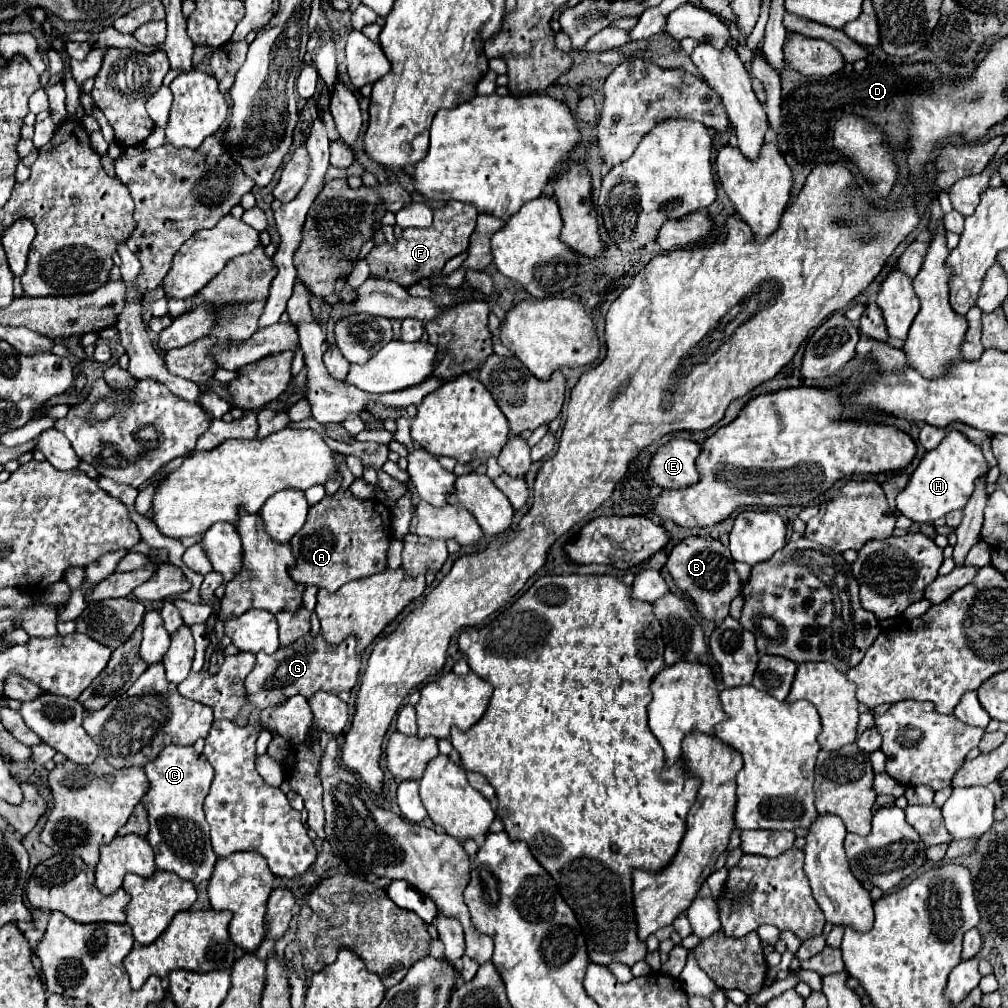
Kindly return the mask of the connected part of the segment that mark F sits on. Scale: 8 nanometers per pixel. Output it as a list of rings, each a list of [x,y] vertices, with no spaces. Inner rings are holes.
[[[449,201],[443,207],[435,209],[431,227],[405,229],[403,241],[397,241],[395,245],[385,243],[385,245],[373,249],[367,255],[369,269],[373,275],[389,277],[389,279],[397,281],[399,285],[409,287],[409,285],[417,283],[419,279],[423,279],[435,271],[441,271],[441,267],[445,265],[447,259],[451,259],[467,249],[469,235],[473,233],[473,227],[475,227],[475,219],[477,219],[477,209],[473,205]]]

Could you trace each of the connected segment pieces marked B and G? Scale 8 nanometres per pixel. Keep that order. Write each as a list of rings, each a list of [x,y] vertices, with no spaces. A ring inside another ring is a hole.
[[[685,537],[671,549],[667,569],[675,585],[697,603],[695,607],[703,619],[721,621],[729,615],[729,603],[739,595],[741,579],[733,567],[729,549],[721,541],[711,537]]]
[[[307,633],[295,643],[287,647],[279,647],[271,655],[257,653],[257,663],[245,679],[249,705],[245,705],[245,711],[241,711],[235,723],[243,727],[251,709],[265,709],[273,703],[285,701],[285,697],[291,695],[303,695],[309,699],[317,691],[325,691],[331,695],[339,695],[341,691],[351,691],[359,679],[359,669],[361,669],[361,653],[357,651],[357,639],[353,635],[349,635],[339,645],[331,645],[323,639],[321,633],[319,635]]]

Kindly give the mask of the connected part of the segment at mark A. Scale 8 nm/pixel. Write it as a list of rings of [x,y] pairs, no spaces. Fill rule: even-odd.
[[[339,489],[337,493],[325,495],[317,505],[313,505],[309,509],[309,517],[307,517],[305,525],[301,527],[301,531],[297,531],[297,535],[293,535],[291,547],[295,551],[295,567],[289,569],[289,575],[297,583],[317,585],[317,587],[323,587],[323,589],[333,593],[341,585],[345,585],[353,579],[369,577],[377,571],[383,571],[387,567],[389,541],[391,541],[391,513],[389,513],[389,507],[379,499],[361,501],[361,499],[355,499],[349,489],[345,489],[345,491]]]

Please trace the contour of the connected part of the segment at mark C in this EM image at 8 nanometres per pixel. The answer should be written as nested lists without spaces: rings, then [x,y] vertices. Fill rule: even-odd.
[[[169,745],[157,759],[149,761],[143,771],[149,779],[149,789],[141,799],[149,819],[149,833],[145,839],[155,851],[155,865],[199,885],[211,877],[217,861],[209,847],[209,825],[203,815],[203,799],[213,781],[213,769],[193,747]]]

